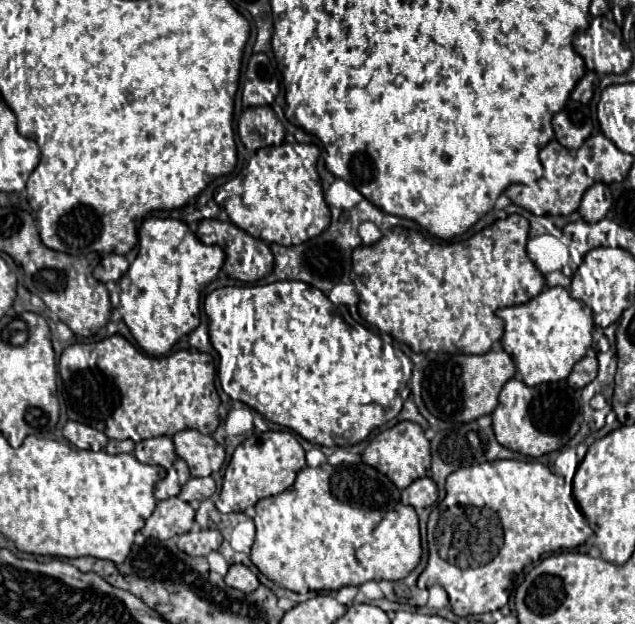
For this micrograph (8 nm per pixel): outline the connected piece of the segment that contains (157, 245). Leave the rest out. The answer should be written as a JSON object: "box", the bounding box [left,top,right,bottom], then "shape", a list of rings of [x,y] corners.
{"box":[117,216,223,355],"shape":[[[155,216],[143,221],[137,259],[125,273],[129,287],[123,287],[117,309],[145,353],[165,355],[183,335],[197,329],[201,293],[217,277],[223,263],[223,249],[201,243],[183,221]]]}

